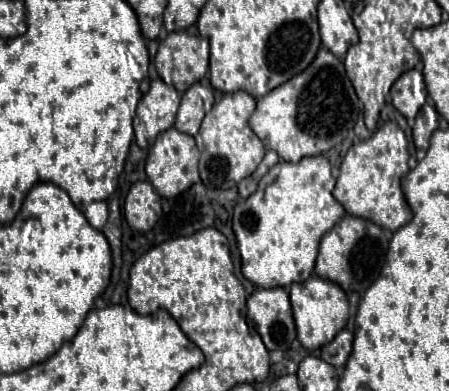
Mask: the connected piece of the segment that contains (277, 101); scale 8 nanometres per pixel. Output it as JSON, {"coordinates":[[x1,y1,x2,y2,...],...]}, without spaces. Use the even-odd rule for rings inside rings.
{"coordinates":[[321,48,315,60,299,72,299,76,293,76,287,84,281,84,257,100,249,124,265,148,275,150,279,158,287,162,299,162,305,156,323,154,343,142,357,122,357,116,357,96,345,74,343,60,327,48]]}

